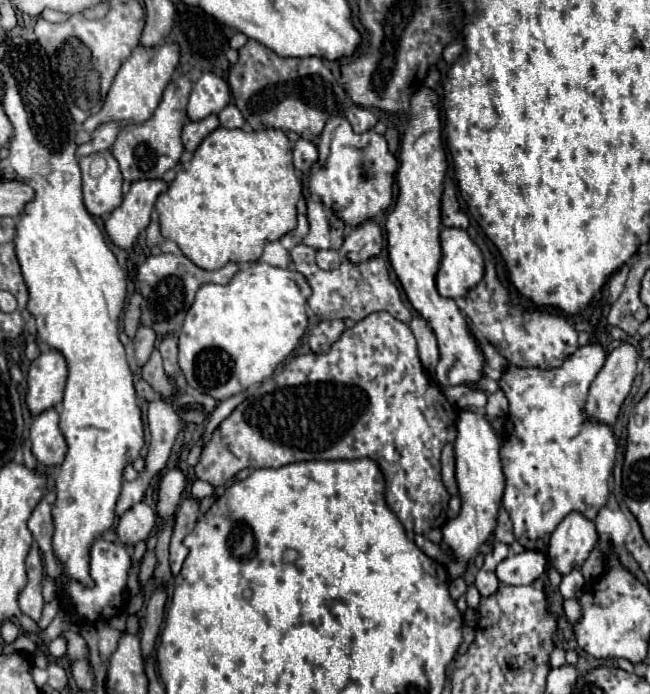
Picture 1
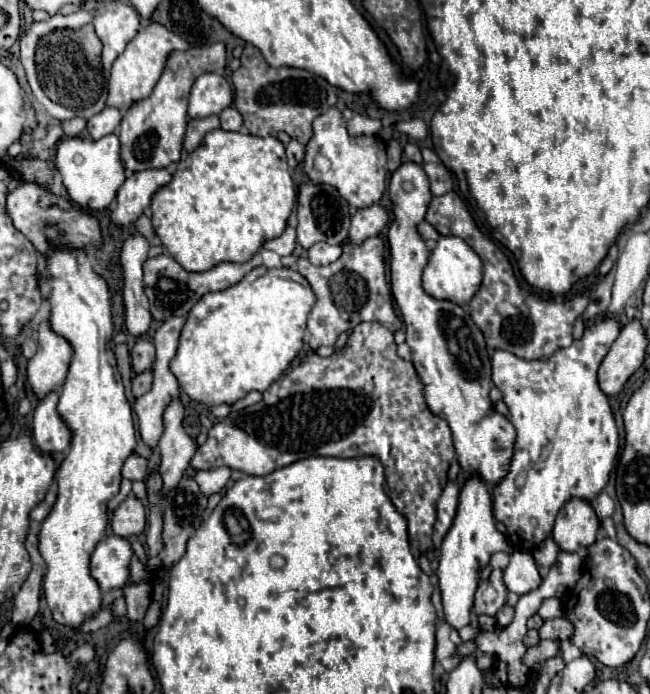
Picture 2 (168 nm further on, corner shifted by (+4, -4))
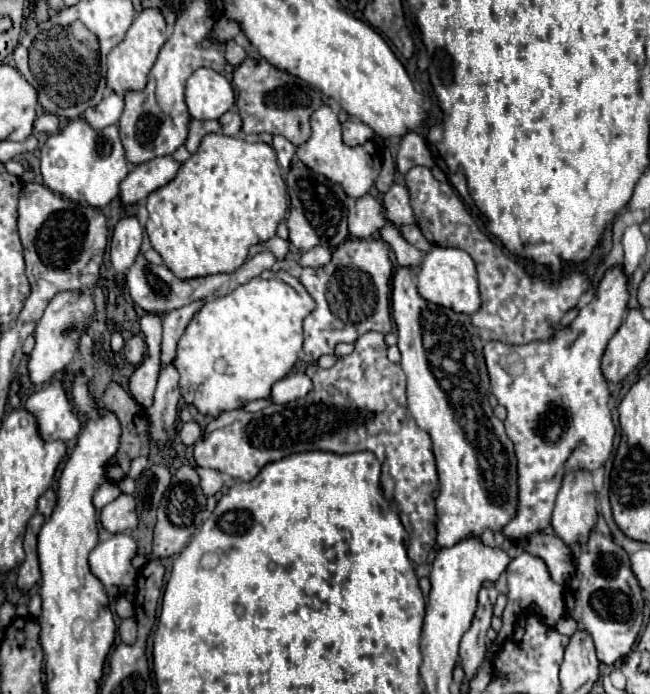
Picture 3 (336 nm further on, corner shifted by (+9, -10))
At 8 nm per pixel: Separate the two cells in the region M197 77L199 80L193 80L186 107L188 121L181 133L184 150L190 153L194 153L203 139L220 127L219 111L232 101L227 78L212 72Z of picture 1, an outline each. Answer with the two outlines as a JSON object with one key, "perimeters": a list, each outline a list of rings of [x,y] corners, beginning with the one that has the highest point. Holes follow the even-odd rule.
{"perimeters":[[[[212,72],[199,74],[197,77],[199,80],[193,80],[186,107],[188,121],[192,122],[199,122],[207,116],[219,115],[219,111],[232,101],[227,78]]],[[[218,115],[207,116],[199,122],[186,121],[181,133],[184,150],[194,153],[208,134],[220,127]]]]}

